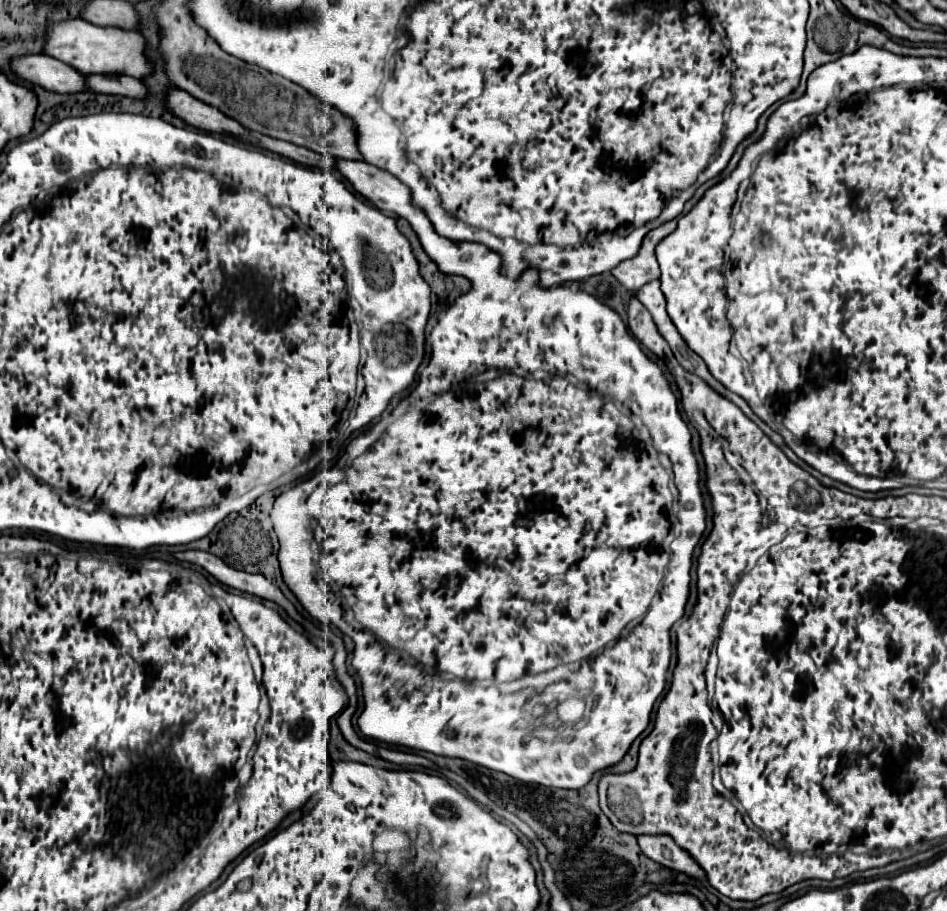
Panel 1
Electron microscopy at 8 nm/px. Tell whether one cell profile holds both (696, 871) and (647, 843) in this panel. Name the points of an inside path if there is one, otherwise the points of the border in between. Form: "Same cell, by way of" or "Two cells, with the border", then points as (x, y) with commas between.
Same cell, by way of (667, 840)

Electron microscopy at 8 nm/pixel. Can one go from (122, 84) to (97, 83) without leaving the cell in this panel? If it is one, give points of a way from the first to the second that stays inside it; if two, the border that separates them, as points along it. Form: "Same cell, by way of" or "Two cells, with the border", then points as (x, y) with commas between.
Same cell, by way of (111, 84)

